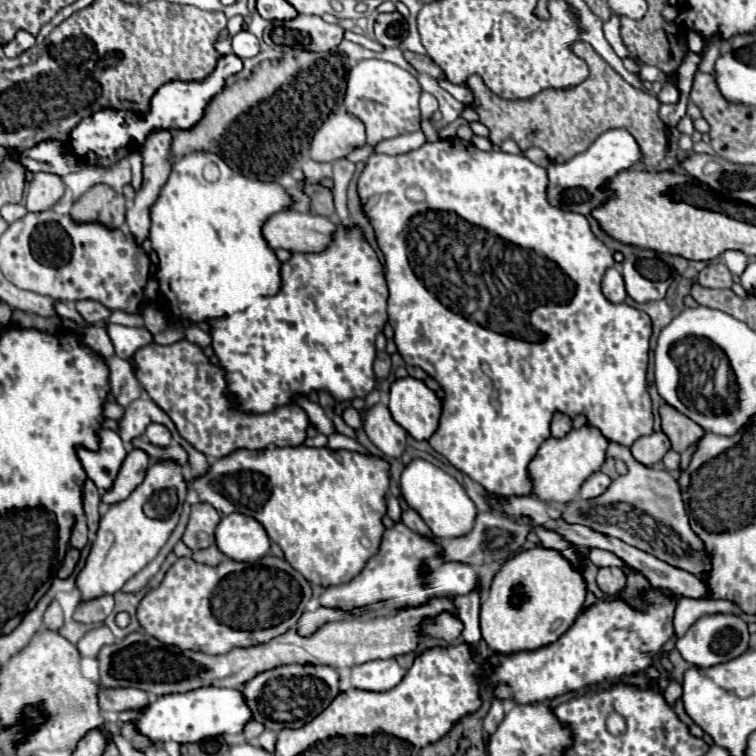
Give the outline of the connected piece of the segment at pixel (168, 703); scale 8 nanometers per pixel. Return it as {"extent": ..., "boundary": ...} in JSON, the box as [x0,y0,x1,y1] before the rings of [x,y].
{"extent":[134,688,252,746],"boundary":[[[198,688],[184,694],[166,694],[154,698],[142,714],[134,720],[136,730],[150,740],[152,746],[164,746],[166,742],[188,744],[200,742],[212,736],[242,734],[244,726],[252,720],[252,710],[244,694],[236,688]]]}

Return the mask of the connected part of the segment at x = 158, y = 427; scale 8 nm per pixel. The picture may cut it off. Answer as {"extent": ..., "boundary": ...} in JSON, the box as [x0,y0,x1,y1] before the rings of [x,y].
{"extent":[144,424,170,448],"boundary":[[[150,424],[144,434],[146,434],[146,438],[148,438],[154,446],[164,448],[164,446],[170,444],[170,432],[168,432],[168,428],[162,426],[162,424]]]}

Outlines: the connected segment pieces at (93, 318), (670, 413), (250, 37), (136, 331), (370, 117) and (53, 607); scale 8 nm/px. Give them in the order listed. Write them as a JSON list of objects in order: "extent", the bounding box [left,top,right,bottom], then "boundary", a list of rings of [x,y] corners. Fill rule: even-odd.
[{"extent":[76,300,114,324],"boundary":[[[78,300],[76,302],[76,310],[82,314],[82,318],[88,322],[88,324],[96,324],[96,322],[104,322],[110,318],[110,314],[114,310],[106,308],[104,304],[96,302],[96,300]]]},{"extent":[660,402,704,452],"boundary":[[[666,402],[660,406],[660,416],[662,430],[670,438],[676,452],[684,452],[690,444],[696,444],[704,436],[704,430],[696,422],[692,422],[688,416],[684,416]]]},{"extent":[232,30,260,58],"boundary":[[[242,30],[232,38],[232,48],[234,48],[234,54],[240,58],[252,58],[260,52],[258,38],[254,34],[250,34],[248,30]]]},{"extent":[106,324,154,360],"boundary":[[[106,324],[106,328],[110,332],[114,352],[126,360],[130,360],[136,350],[148,346],[154,340],[154,336],[146,328],[130,328],[130,326],[118,326],[118,324]]]},{"extent":[344,60,422,146],"boundary":[[[362,60],[348,74],[344,106],[348,114],[364,122],[368,144],[376,146],[382,140],[420,130],[420,94],[422,88],[418,80],[400,66],[384,60]]]},{"extent":[44,600,64,630],"boundary":[[[56,600],[50,602],[50,606],[46,608],[44,612],[44,624],[50,628],[50,630],[58,630],[62,624],[64,624],[64,616],[62,616],[62,608]]]}]

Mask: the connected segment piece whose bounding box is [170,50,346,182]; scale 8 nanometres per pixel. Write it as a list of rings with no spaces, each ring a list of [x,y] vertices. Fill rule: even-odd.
[[[298,52],[298,58],[286,54],[280,60],[266,60],[260,62],[252,76],[246,80],[236,80],[224,86],[204,108],[204,116],[196,126],[190,130],[174,130],[172,132],[172,146],[170,154],[172,160],[182,158],[188,152],[204,150],[218,154],[234,172],[244,174],[254,180],[278,180],[282,178],[288,168],[292,168],[302,154],[304,144],[310,142],[312,134],[320,128],[320,124],[328,118],[328,114],[336,106],[338,88],[346,86],[346,70],[342,66],[340,54],[324,54],[324,52]]]

